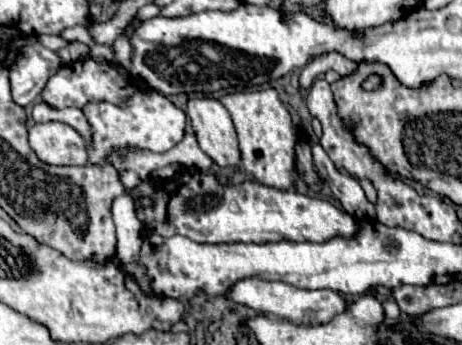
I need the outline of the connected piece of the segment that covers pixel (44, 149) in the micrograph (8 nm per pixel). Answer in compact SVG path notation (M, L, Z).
M63 122L35 124L29 130L29 144L37 158L53 166L85 166L87 144L83 136Z

